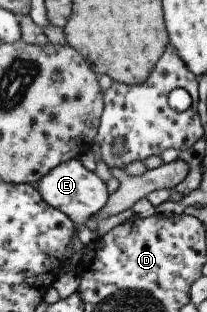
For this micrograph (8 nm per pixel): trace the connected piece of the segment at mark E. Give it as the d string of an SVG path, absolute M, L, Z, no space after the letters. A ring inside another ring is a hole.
M78 158L69 159L56 165L51 171L45 173L34 186L39 197L47 205L58 209L69 217L76 232L84 227L84 223L89 217L106 204L109 197L105 183L94 172L83 167Z

